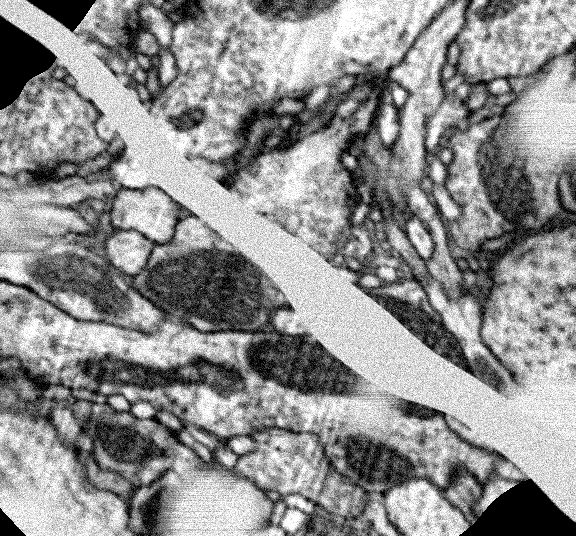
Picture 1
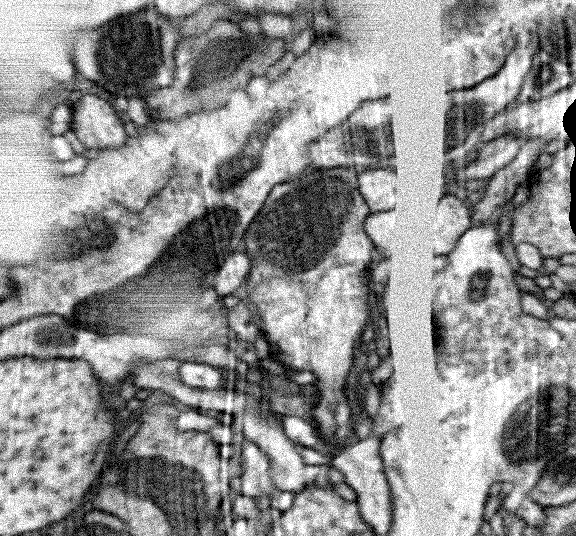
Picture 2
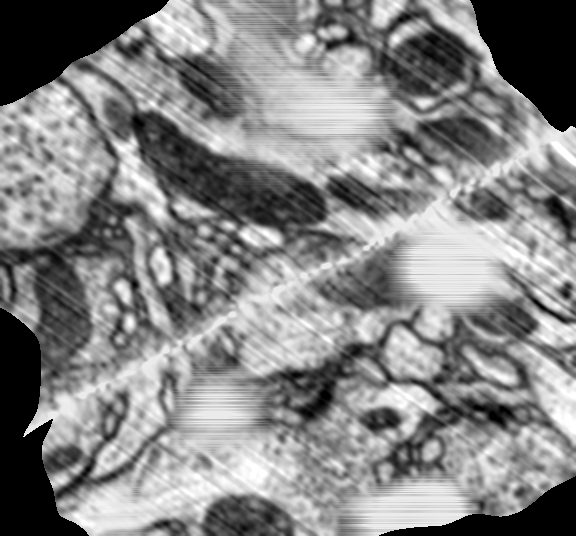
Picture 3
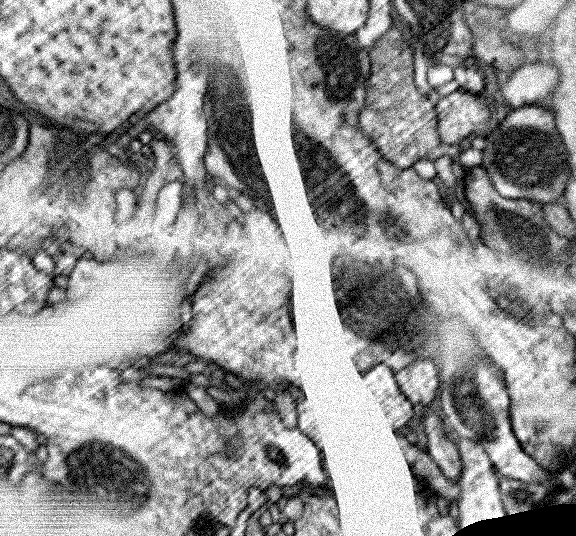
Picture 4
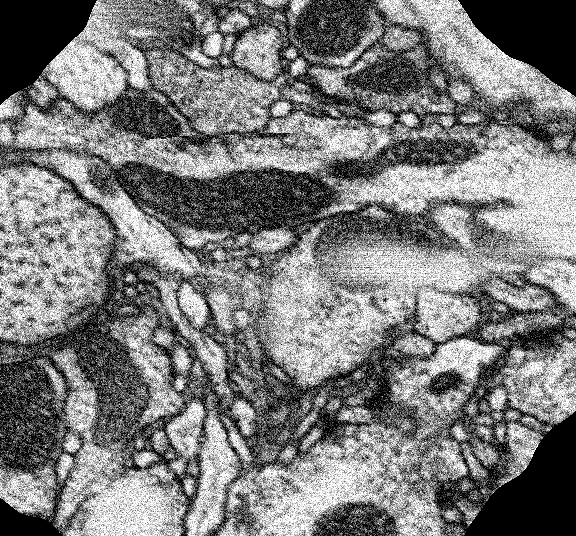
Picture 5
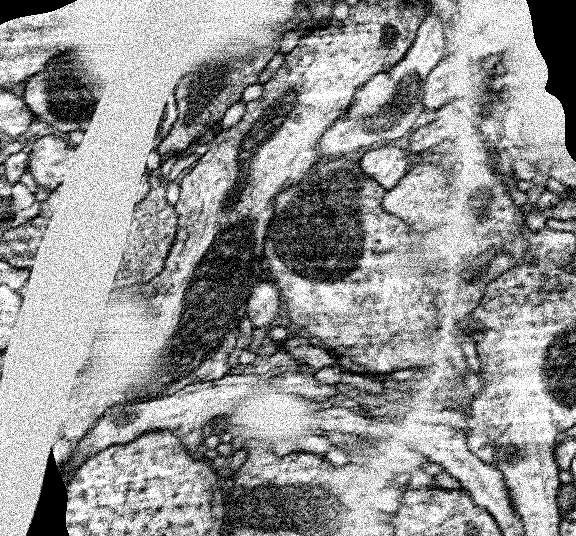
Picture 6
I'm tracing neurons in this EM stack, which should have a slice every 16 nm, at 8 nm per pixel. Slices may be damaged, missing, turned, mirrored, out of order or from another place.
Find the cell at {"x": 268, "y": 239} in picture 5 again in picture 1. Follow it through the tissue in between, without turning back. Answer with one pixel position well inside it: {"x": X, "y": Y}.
{"x": 293, "y": 321}

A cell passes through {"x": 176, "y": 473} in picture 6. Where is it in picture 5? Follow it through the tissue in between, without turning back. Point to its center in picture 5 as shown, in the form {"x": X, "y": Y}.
{"x": 20, "y": 256}

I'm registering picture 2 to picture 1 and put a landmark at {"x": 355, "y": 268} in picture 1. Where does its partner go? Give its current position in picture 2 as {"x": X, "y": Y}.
{"x": 226, "y": 298}

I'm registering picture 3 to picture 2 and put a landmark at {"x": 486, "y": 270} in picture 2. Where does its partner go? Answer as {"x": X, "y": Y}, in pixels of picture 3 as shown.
{"x": 396, "y": 418}

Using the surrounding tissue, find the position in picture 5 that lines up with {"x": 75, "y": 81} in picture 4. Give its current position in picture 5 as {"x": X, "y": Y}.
{"x": 46, "y": 288}

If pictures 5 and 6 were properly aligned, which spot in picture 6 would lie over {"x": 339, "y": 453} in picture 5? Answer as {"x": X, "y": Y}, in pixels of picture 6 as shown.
{"x": 495, "y": 335}

